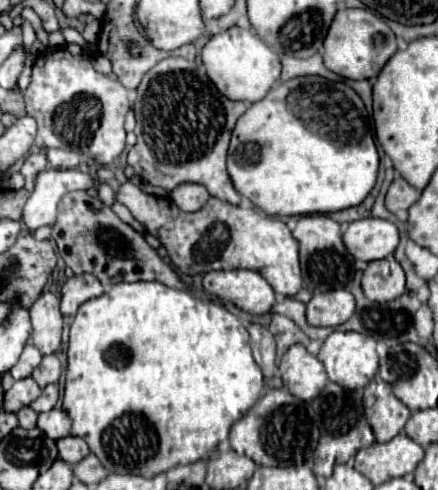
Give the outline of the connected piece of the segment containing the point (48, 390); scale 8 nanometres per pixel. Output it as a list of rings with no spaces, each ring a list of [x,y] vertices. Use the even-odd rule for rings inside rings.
[[[49,384],[49,386],[43,388],[43,394],[41,394],[37,400],[33,400],[31,408],[33,408],[35,412],[49,412],[49,410],[57,404],[57,398],[59,398],[57,384]]]

